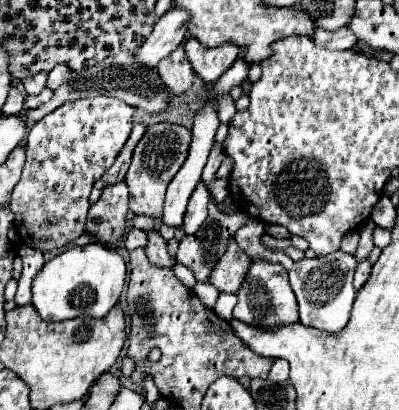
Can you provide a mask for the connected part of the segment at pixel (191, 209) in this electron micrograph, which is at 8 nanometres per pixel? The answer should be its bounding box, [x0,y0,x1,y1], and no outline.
[184,181,208,235]

